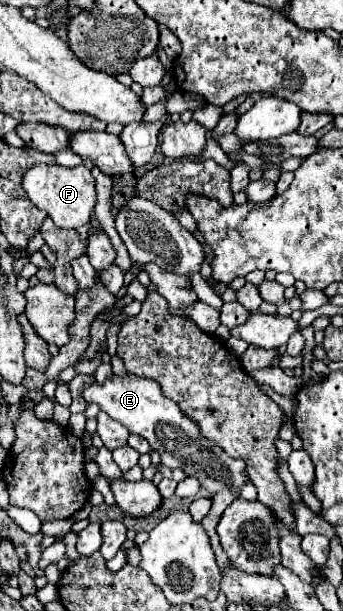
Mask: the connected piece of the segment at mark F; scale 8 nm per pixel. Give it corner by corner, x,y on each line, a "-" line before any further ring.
35,164
25,176
23,176
23,188
29,196
29,200
45,210
49,218
59,228
83,228
91,222
95,204
97,204
97,192
95,192
95,178
91,176
91,170
85,166
77,168
63,168
59,164

